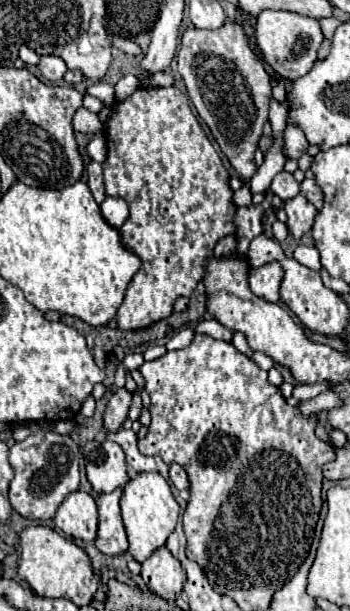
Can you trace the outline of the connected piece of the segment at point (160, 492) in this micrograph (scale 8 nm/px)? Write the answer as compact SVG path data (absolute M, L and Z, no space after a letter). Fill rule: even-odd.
M139 472L135 478L131 478L121 496L121 512L123 512L123 524L127 530L127 540L129 540L129 554L137 560L143 562L149 558L151 552L161 548L167 540L167 536L173 532L177 518L179 518L179 504L173 498L173 492L163 476L159 472Z

